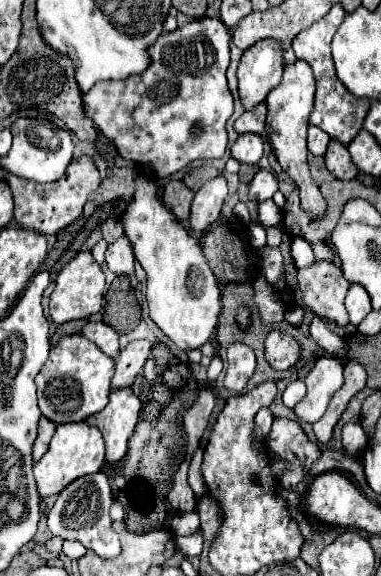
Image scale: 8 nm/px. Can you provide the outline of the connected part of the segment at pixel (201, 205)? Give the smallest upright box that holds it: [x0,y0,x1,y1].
[191,176,227,232]

